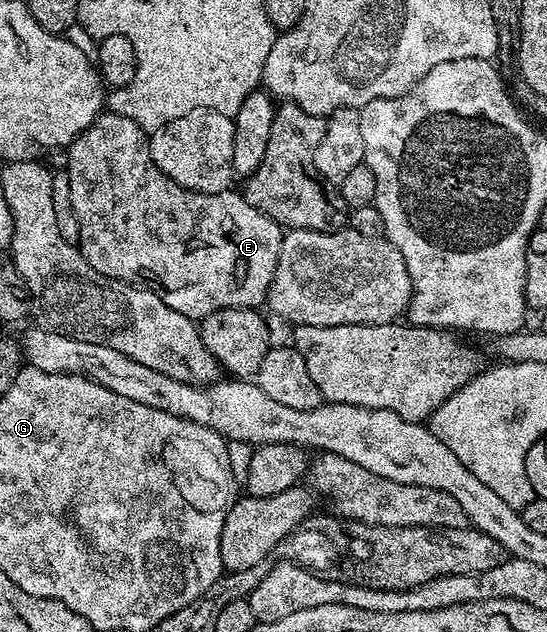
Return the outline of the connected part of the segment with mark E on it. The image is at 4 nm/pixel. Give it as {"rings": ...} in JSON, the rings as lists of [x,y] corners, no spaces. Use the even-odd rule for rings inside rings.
{"rings":[[[101,114],[68,145],[66,195],[78,222],[80,253],[98,274],[154,290],[170,310],[178,310],[194,322],[227,308],[259,309],[267,301],[278,262],[280,225],[265,212],[254,210],[239,191],[206,194],[178,186],[158,170],[148,142],[145,129],[130,118]]]}

